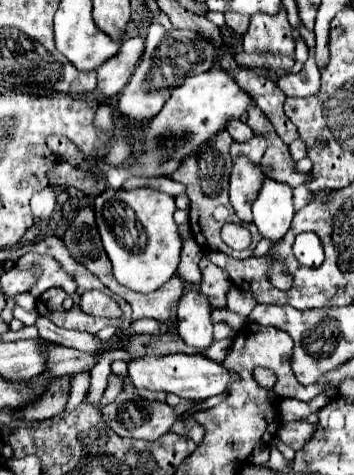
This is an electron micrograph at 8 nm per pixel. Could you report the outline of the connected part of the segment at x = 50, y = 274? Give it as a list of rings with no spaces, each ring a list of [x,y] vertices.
[[[27,253],[16,262],[18,269],[29,269],[32,267],[42,268],[42,276],[38,278],[38,282],[32,288],[32,296],[38,298],[42,292],[46,292],[48,288],[62,288],[68,294],[76,292],[76,282],[70,274],[66,274],[62,270],[62,266],[50,258],[50,256],[42,256],[42,254]]]

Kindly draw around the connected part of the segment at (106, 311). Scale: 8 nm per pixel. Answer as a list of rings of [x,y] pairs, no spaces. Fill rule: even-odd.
[[[90,290],[82,296],[80,308],[90,316],[106,316],[106,318],[120,318],[122,310],[120,306],[100,290]]]

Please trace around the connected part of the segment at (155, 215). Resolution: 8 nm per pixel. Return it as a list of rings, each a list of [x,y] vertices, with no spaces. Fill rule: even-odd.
[[[136,188],[134,190],[121,190],[116,192],[118,198],[122,202],[126,202],[127,206],[130,206],[134,212],[136,212],[136,218],[142,222],[146,234],[148,234],[148,244],[144,248],[142,254],[132,254],[128,250],[124,250],[122,246],[118,246],[116,242],[116,236],[110,236],[110,228],[102,222],[100,222],[100,238],[102,238],[102,244],[104,244],[104,250],[112,262],[112,268],[114,268],[114,278],[134,290],[134,292],[142,292],[142,294],[148,294],[148,292],[154,292],[158,290],[160,286],[164,286],[174,274],[176,274],[176,268],[180,262],[180,253],[182,250],[182,242],[180,242],[180,236],[176,234],[178,226],[174,222],[174,196],[170,194],[164,194],[164,192],[158,192],[152,188]]]

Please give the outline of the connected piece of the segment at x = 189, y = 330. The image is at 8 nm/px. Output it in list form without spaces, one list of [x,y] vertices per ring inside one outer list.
[[[188,290],[178,302],[178,334],[188,346],[206,350],[212,344],[212,306],[210,300],[198,292]]]

